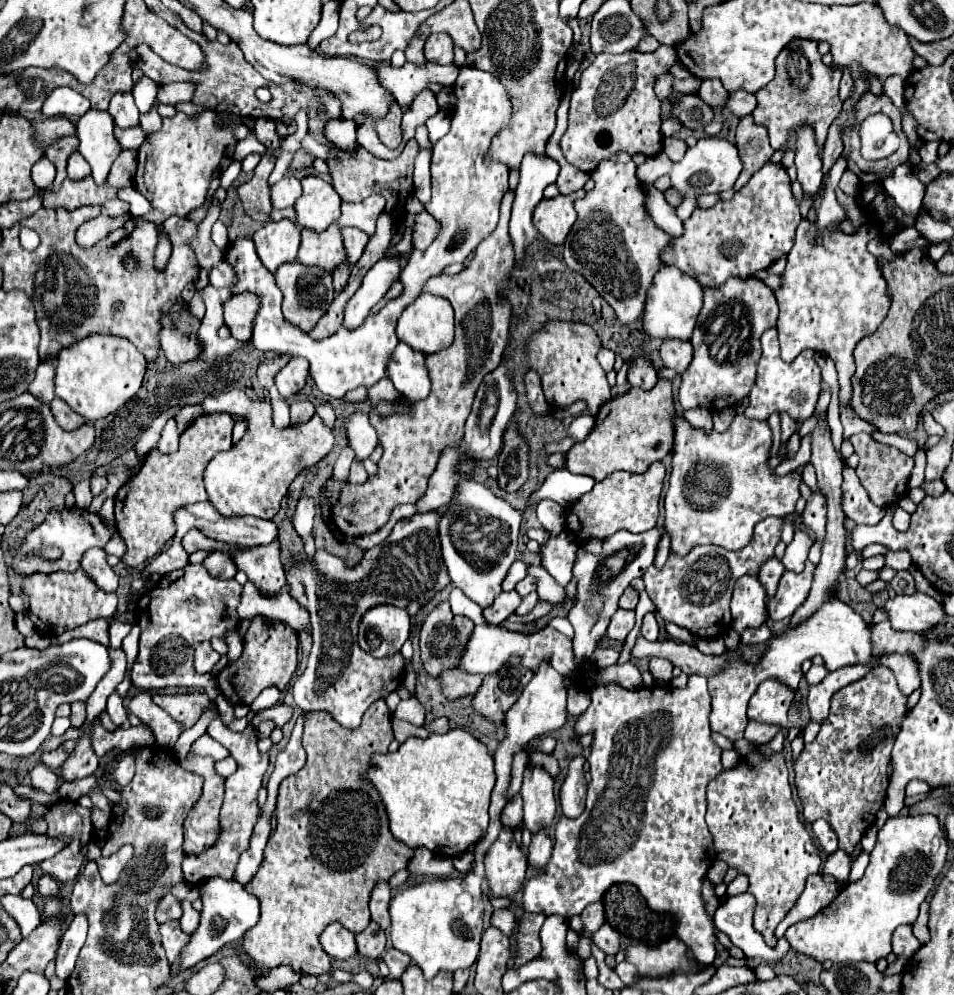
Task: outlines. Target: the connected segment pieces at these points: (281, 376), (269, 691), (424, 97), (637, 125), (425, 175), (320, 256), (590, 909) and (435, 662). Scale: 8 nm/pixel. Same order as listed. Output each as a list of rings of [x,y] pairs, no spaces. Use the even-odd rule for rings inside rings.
[[[303,357],[289,359],[289,363],[275,375],[275,385],[279,393],[287,399],[297,393],[307,379],[307,361]]]
[[[274,686],[264,689],[249,707],[254,713],[271,708],[279,701],[279,694],[280,691]]]
[[[425,89],[421,91],[413,99],[411,107],[405,111],[405,117],[401,121],[401,129],[403,129],[403,143],[413,139],[415,137],[415,129],[419,125],[425,125],[429,117],[437,115],[439,113],[439,105],[437,105],[437,99],[435,99],[435,93]]]
[[[659,47],[653,53],[627,51],[621,55],[599,53],[581,73],[579,85],[571,95],[569,127],[561,137],[567,145],[567,161],[585,173],[597,169],[599,161],[615,153],[643,153],[647,157],[661,153],[661,103],[653,91],[655,79],[669,73],[677,63],[673,47]]]
[[[421,149],[415,161],[415,173],[413,173],[413,181],[415,181],[415,197],[427,205],[427,201],[431,199],[431,173],[429,173],[429,165],[431,165],[431,155]]]
[[[331,225],[321,233],[301,229],[301,247],[297,259],[303,265],[315,265],[327,273],[333,273],[335,267],[347,263],[341,229],[337,225]]]
[[[597,901],[597,903],[587,905],[587,909],[583,909],[583,913],[581,913],[581,921],[583,921],[583,931],[585,931],[585,933],[597,931],[597,929],[605,923],[603,903]]]
[[[447,601],[439,603],[435,611],[427,615],[425,623],[421,625],[421,659],[431,677],[439,679],[439,673],[443,673],[443,669],[459,667],[459,657],[463,655],[463,645],[467,645],[471,637],[471,629],[475,629],[475,623],[469,617],[455,615]]]

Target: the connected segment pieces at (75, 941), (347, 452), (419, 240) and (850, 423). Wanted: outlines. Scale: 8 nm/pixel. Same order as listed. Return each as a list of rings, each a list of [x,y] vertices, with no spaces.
[[[85,913],[75,915],[75,919],[69,923],[69,927],[67,927],[63,939],[61,939],[57,959],[55,959],[55,963],[57,963],[57,975],[61,979],[67,979],[71,975],[71,971],[75,967],[75,959],[79,955],[79,949],[85,943],[87,929],[89,929],[89,921],[87,921]]]
[[[345,447],[345,449],[341,451],[337,463],[335,463],[335,469],[333,469],[333,477],[335,477],[335,481],[343,481],[343,483],[347,481],[347,477],[349,477],[349,467],[351,467],[353,459],[355,459],[353,449],[351,449],[351,447]]]
[[[419,213],[415,219],[415,233],[413,233],[413,247],[427,249],[431,241],[435,241],[435,233],[439,233],[439,221],[429,213]]]
[[[841,409],[841,423],[843,423],[843,427],[845,427],[845,439],[849,439],[851,435],[855,435],[855,433],[859,433],[859,431],[865,431],[865,433],[869,433],[869,435],[873,435],[877,429],[871,425],[871,423],[867,423],[865,419],[861,419],[861,417],[857,417],[855,413],[849,413],[849,411],[843,411]]]

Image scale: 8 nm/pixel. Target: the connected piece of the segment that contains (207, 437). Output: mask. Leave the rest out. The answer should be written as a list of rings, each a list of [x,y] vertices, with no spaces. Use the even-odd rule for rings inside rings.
[[[213,413],[213,415],[201,415],[197,417],[183,433],[181,433],[181,445],[175,453],[159,453],[159,449],[151,449],[145,455],[145,463],[139,469],[137,475],[133,475],[115,495],[115,521],[117,521],[117,531],[121,535],[121,539],[127,543],[127,553],[123,557],[123,563],[127,563],[129,567],[141,567],[147,559],[155,557],[161,547],[171,541],[175,537],[175,509],[181,509],[183,505],[191,505],[191,503],[199,503],[199,501],[207,501],[207,491],[203,485],[203,471],[207,467],[207,463],[213,459],[215,453],[223,451],[223,449],[231,449],[233,447],[233,425],[235,419],[229,413]]]

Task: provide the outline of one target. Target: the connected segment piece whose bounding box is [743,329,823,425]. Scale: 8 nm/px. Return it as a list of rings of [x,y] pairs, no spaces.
[[[767,329],[761,335],[761,345],[763,345],[763,355],[761,355],[761,361],[757,367],[757,383],[749,393],[749,405],[743,411],[743,415],[747,419],[767,421],[767,417],[771,413],[787,411],[801,425],[803,421],[807,421],[813,415],[817,399],[823,391],[821,367],[813,361],[811,349],[805,349],[803,353],[799,353],[799,357],[795,361],[785,363],[779,357],[779,341],[777,341],[775,329]]]

